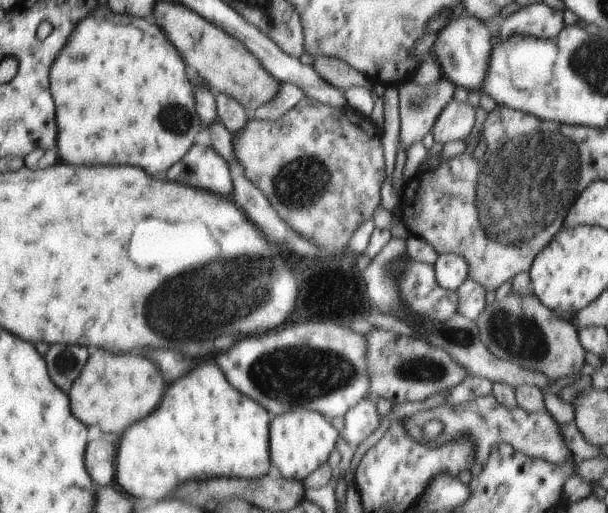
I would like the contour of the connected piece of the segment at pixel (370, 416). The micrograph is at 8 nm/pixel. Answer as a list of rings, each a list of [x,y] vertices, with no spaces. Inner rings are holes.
[[[373,397],[366,398],[346,413],[346,420],[344,420],[346,424],[340,436],[353,447],[364,442],[378,428],[380,415],[376,410],[376,404]]]

